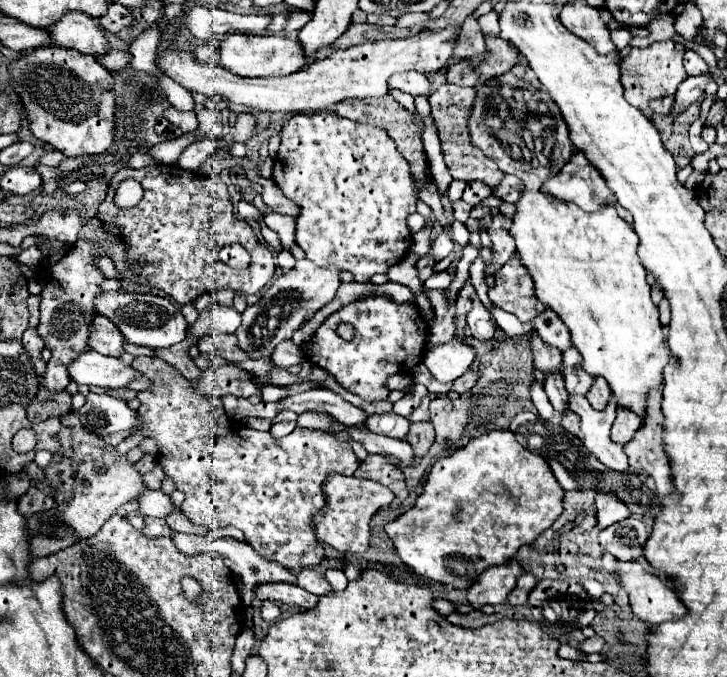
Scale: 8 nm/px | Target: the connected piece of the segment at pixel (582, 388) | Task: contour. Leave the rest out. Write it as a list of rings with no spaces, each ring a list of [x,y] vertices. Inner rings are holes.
[[[564,368],[566,390],[570,396],[586,396],[594,378],[584,368]]]

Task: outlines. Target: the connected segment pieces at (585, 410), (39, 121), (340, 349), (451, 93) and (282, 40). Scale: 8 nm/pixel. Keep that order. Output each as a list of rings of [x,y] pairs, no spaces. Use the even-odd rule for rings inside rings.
[[[568,398],[568,406],[572,412],[580,416],[580,428],[584,436],[584,446],[602,462],[606,468],[616,472],[628,470],[628,458],[620,444],[610,440],[610,428],[616,418],[616,404],[610,400],[608,408],[598,412],[590,406],[586,398]]]
[[[42,48],[42,52],[26,52],[22,58],[12,62],[10,74],[14,82],[14,92],[18,94],[20,102],[28,112],[30,130],[38,140],[52,144],[56,150],[60,150],[70,158],[84,156],[88,152],[98,154],[110,150],[110,146],[116,140],[114,114],[118,104],[114,92],[114,78],[98,62],[98,58],[74,50],[64,50],[64,48]]]
[[[368,296],[362,300],[350,302],[344,308],[340,308],[338,312],[334,312],[332,316],[328,316],[326,322],[318,328],[318,332],[314,332],[314,336],[302,346],[302,350],[310,358],[310,362],[314,362],[316,366],[330,372],[342,388],[346,388],[366,400],[382,400],[390,394],[390,390],[386,388],[386,378],[394,372],[408,372],[412,366],[416,366],[420,362],[424,340],[426,340],[426,320],[424,320],[424,316],[420,316],[418,306],[408,304],[408,302],[396,304],[386,296]],[[342,322],[352,324],[352,328],[354,328],[352,340],[344,340],[338,336],[336,330]]]
[[[440,86],[434,94],[430,94],[430,106],[432,106],[432,114],[434,120],[438,124],[438,132],[440,132],[440,140],[442,140],[442,152],[444,152],[444,162],[452,174],[452,178],[456,180],[464,180],[464,182],[472,182],[472,180],[480,180],[484,184],[488,184],[490,188],[498,186],[504,178],[504,174],[500,172],[500,168],[488,158],[484,156],[470,140],[470,128],[468,128],[468,116],[472,114],[476,102],[476,90],[474,88],[460,88],[460,86]]]
[[[230,34],[218,46],[218,56],[222,68],[236,76],[246,78],[266,78],[266,76],[286,76],[308,66],[308,58],[302,52],[302,46],[296,40],[286,36],[248,36],[248,34]]]

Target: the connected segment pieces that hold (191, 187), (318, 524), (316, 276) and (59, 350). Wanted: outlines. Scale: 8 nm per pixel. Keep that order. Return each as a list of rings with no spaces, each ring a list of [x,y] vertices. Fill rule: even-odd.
[[[146,166],[140,170],[122,168],[110,182],[104,206],[98,210],[102,224],[112,222],[130,244],[130,262],[142,274],[136,280],[156,286],[170,294],[178,304],[194,302],[204,292],[232,288],[238,294],[258,294],[274,276],[276,262],[268,246],[260,244],[254,228],[234,214],[230,194],[218,178],[198,176],[180,166]],[[134,178],[144,188],[144,198],[136,208],[118,208],[114,204],[116,188],[122,180]],[[238,242],[248,248],[252,262],[246,270],[232,270],[220,262],[218,252],[224,244]]]
[[[330,474],[324,482],[324,494],[326,504],[314,514],[314,534],[318,540],[334,546],[338,552],[366,552],[368,540],[370,540],[370,518],[376,510],[388,506],[394,500],[394,494],[374,482],[374,480],[362,480],[356,476],[342,476],[342,474]]]
[[[300,260],[292,270],[282,274],[278,280],[274,280],[272,286],[266,288],[262,298],[248,306],[242,312],[242,324],[236,330],[238,344],[250,354],[250,358],[262,358],[266,354],[272,354],[274,346],[286,338],[292,338],[292,334],[304,326],[322,306],[334,300],[338,288],[340,288],[340,270],[334,266],[320,268],[312,264],[310,260]]]
[[[78,240],[56,264],[40,266],[38,276],[44,284],[42,288],[42,304],[40,304],[40,324],[38,324],[38,336],[44,340],[46,348],[52,352],[52,358],[48,362],[44,382],[42,386],[58,392],[64,390],[70,384],[68,366],[74,362],[82,352],[88,350],[88,336],[94,322],[96,306],[94,300],[98,294],[102,294],[102,282],[104,274],[94,264],[96,256],[106,256],[106,250],[98,244],[92,244],[90,240]]]

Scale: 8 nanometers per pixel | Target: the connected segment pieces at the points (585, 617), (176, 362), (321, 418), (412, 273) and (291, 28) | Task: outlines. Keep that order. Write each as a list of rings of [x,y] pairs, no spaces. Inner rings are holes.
[[[540,580],[534,588],[534,592],[530,592],[528,606],[532,610],[532,618],[540,624],[540,628],[548,636],[554,636],[558,640],[562,638],[564,642],[572,632],[576,632],[576,628],[590,626],[598,614],[594,610],[594,600],[588,596],[588,592],[580,584],[560,582],[560,580]]]
[[[184,340],[172,348],[166,350],[156,350],[156,356],[160,356],[162,360],[170,362],[172,366],[176,366],[184,376],[188,376],[188,380],[200,380],[202,372],[200,368],[196,368],[196,364],[192,362],[192,358],[188,356],[188,348],[194,344],[196,340],[192,340],[190,344],[186,344]]]
[[[304,412],[298,416],[298,426],[330,432],[330,418],[326,418],[322,412]]]
[[[412,252],[410,256],[406,256],[406,258],[400,260],[398,264],[394,264],[394,268],[388,270],[388,280],[398,282],[398,284],[404,284],[404,286],[408,286],[410,290],[414,290],[416,284],[422,288],[422,282],[420,282],[420,278],[418,278],[416,270],[414,270],[416,260],[418,260],[418,256]]]
[[[294,12],[294,16],[290,16],[290,22],[288,26],[284,28],[284,34],[292,34],[292,32],[298,32],[298,28],[302,28],[306,22],[310,20],[310,12]]]

